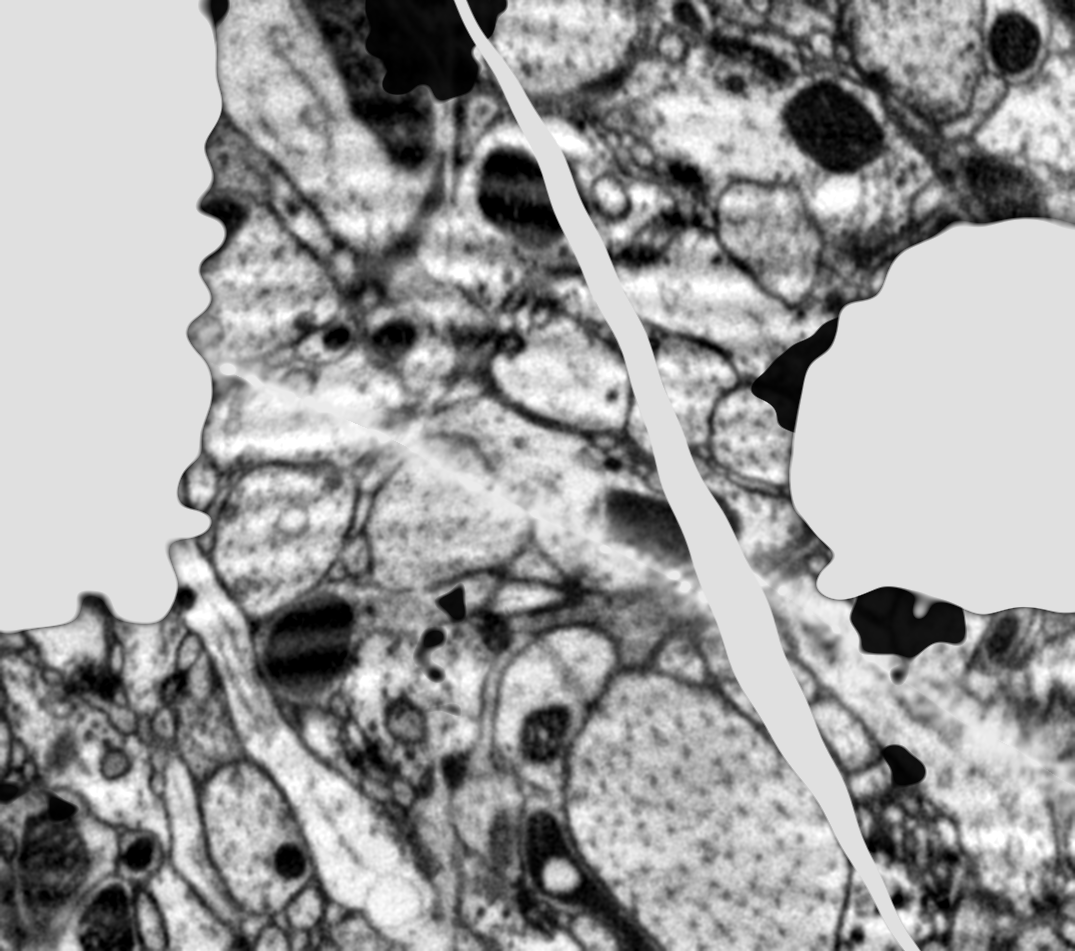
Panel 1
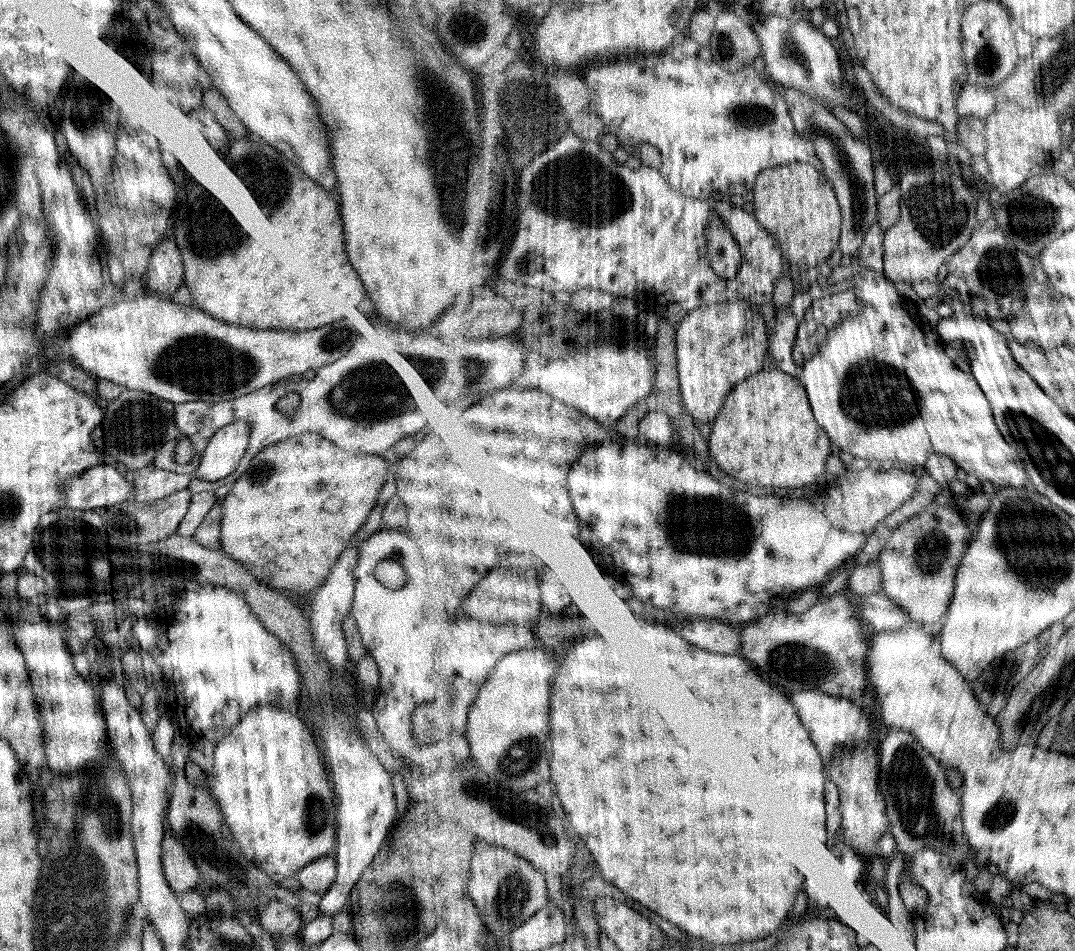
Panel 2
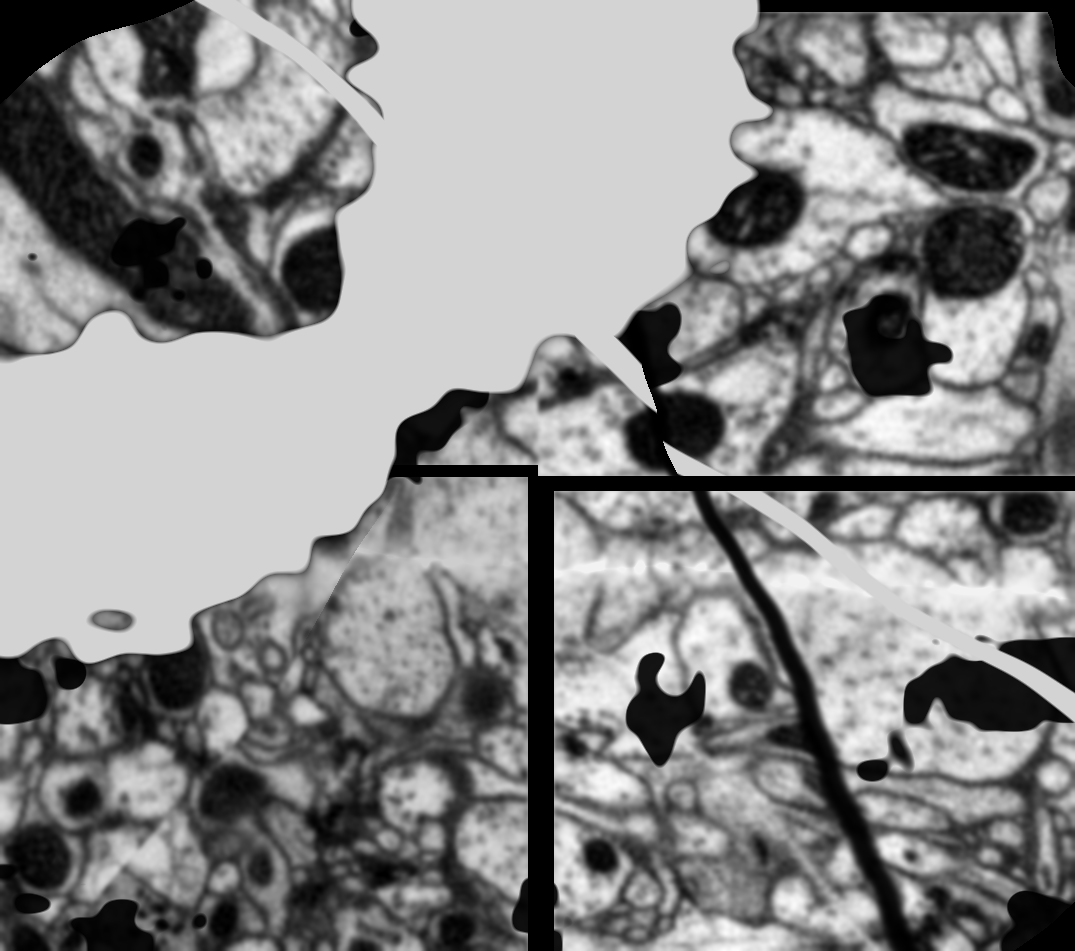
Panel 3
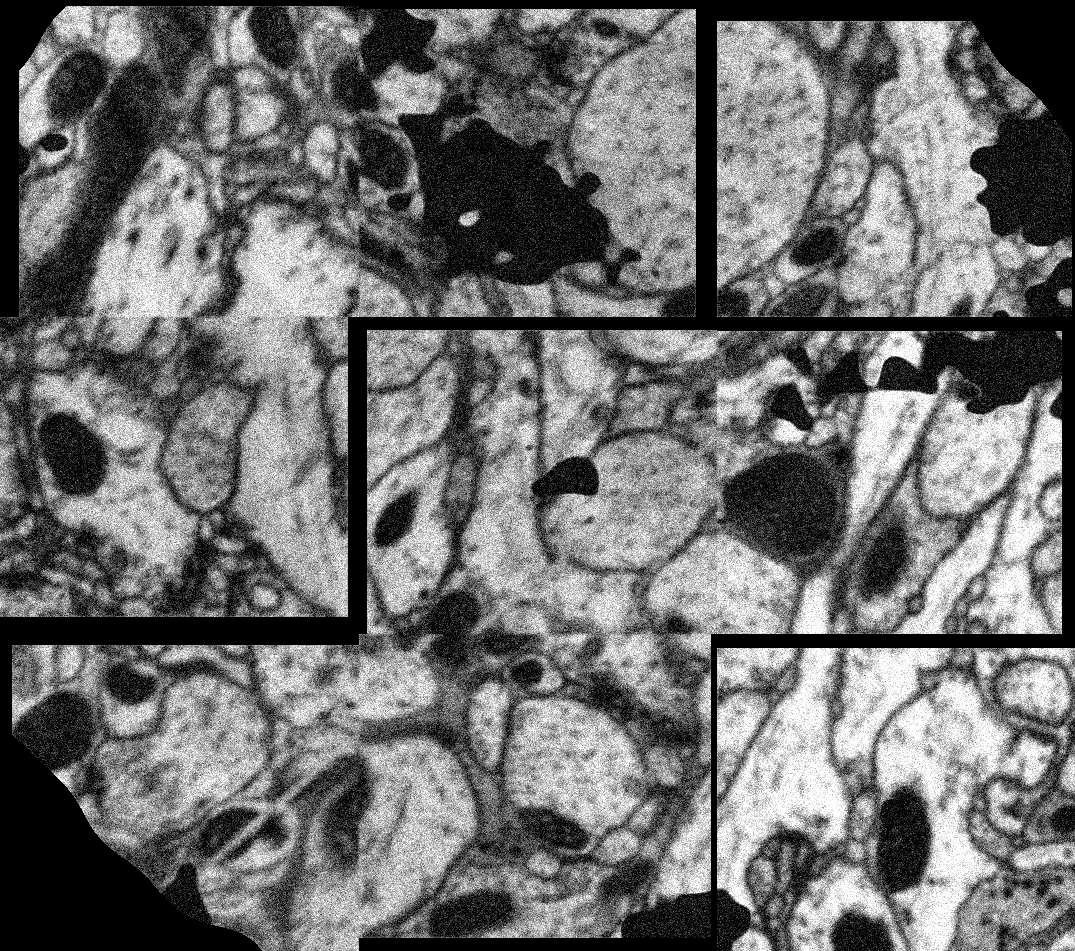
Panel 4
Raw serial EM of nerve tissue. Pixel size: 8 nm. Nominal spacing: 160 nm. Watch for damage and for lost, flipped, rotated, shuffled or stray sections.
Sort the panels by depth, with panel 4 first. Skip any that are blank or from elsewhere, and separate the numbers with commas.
4, 1, 3, 2

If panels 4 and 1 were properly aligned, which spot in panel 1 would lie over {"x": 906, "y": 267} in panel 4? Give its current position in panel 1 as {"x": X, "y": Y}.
{"x": 456, "y": 906}

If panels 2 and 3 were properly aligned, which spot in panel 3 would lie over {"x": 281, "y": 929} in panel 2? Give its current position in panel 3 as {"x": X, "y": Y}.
{"x": 634, "y": 942}

